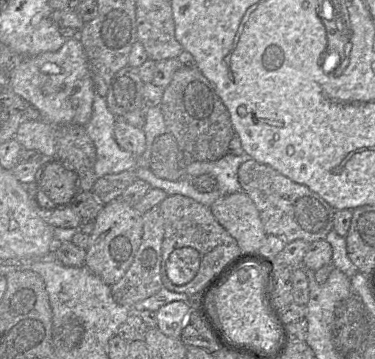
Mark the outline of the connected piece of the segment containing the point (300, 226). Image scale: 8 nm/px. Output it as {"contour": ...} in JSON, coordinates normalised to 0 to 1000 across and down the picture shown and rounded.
{"contour":[[[653,435],[635,471],[643,526],[677,563],[712,655],[733,655],[763,674],[867,666],[888,638],[893,582],[819,518],[789,510],[725,465]]]}

